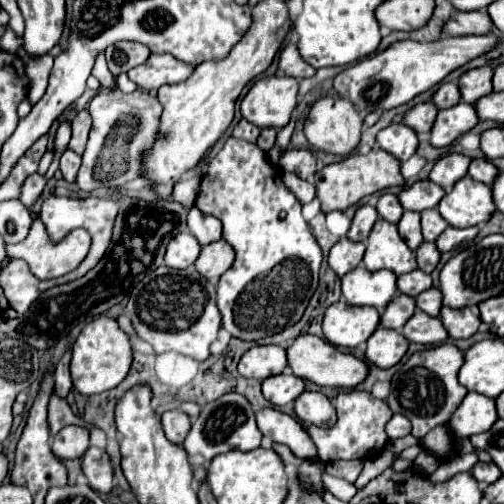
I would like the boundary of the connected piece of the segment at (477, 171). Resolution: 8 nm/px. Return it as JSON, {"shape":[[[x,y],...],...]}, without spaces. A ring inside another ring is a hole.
{"shape":[[[481,158],[481,160],[471,160],[467,174],[469,174],[473,180],[479,180],[479,182],[491,186],[491,184],[493,184],[493,178],[499,174],[499,170],[497,170],[489,160]]]}

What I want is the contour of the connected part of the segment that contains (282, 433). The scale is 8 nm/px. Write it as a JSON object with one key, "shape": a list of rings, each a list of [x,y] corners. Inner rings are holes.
{"shape":[[[261,408],[259,412],[255,412],[255,420],[263,436],[269,436],[273,442],[289,446],[297,458],[303,458],[303,460],[317,458],[317,448],[313,440],[295,418],[275,408]]]}

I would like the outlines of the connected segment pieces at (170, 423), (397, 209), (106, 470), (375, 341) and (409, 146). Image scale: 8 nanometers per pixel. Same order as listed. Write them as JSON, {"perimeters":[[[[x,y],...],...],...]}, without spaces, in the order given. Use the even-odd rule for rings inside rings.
{"perimeters":[[[[179,408],[175,410],[167,410],[163,416],[161,416],[161,424],[163,424],[163,432],[167,436],[169,442],[173,444],[183,444],[189,428],[191,428],[191,422],[189,422],[189,416],[185,412],[181,412]]],[[[383,194],[377,200],[375,208],[377,208],[379,216],[385,218],[385,220],[389,220],[391,224],[397,224],[399,218],[401,218],[401,214],[403,214],[403,208],[401,208],[401,204],[399,204],[399,200],[397,200],[395,194]]],[[[89,448],[83,456],[83,474],[89,486],[97,492],[109,492],[113,488],[113,468],[111,458],[101,448]]],[[[379,326],[367,340],[365,360],[375,364],[377,368],[391,368],[403,358],[405,352],[407,352],[405,336],[395,330],[385,330]]],[[[389,124],[387,128],[383,128],[377,134],[377,144],[385,152],[393,154],[399,162],[405,162],[415,154],[419,140],[417,140],[417,134],[409,126],[405,126],[405,124]]]]}

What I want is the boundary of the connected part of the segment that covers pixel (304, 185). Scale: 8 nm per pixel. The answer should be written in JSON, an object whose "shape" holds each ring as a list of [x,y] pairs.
{"shape":[[[285,172],[283,182],[297,196],[301,204],[307,204],[315,198],[315,186],[309,180],[301,180],[299,176],[293,176],[293,172]]]}

